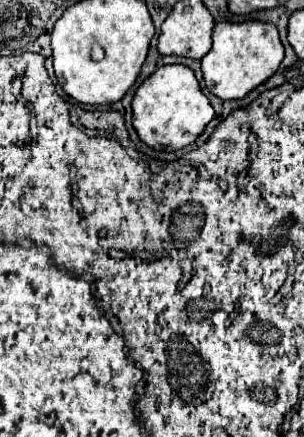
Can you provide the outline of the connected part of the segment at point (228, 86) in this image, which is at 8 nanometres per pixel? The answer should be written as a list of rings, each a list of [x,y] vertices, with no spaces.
[[[243,21],[217,23],[213,27],[213,49],[201,59],[207,89],[219,99],[243,99],[249,91],[265,83],[283,61],[283,45],[273,23]]]

